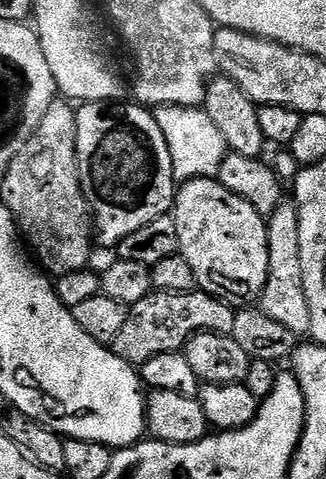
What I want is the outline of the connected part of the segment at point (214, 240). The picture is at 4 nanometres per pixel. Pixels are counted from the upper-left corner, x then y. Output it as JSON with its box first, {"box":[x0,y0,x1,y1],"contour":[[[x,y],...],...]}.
{"box":[174,177,270,307],"contour":[[[199,177],[185,181],[176,190],[174,216],[178,223],[180,256],[190,263],[199,292],[226,302],[233,307],[252,307],[259,302],[266,287],[270,271],[270,247],[268,246],[268,223],[265,214],[254,211],[246,199],[238,199],[216,177]]]}

